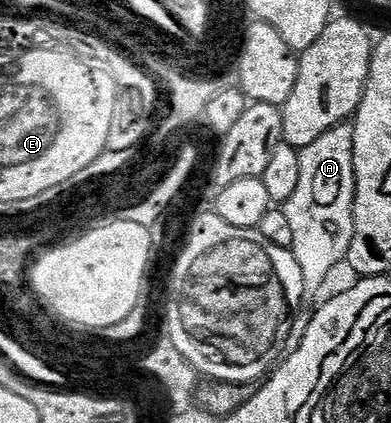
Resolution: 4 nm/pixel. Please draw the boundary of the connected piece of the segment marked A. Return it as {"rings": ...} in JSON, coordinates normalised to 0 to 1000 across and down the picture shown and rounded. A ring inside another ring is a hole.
{"rings":[[[877,291],[841,305],[808,338],[765,359],[767,435],[747,470],[726,480],[747,537],[747,596],[767,622],[785,695],[801,697],[844,655],[844,643],[882,619],[905,553],[905,307]]]}

